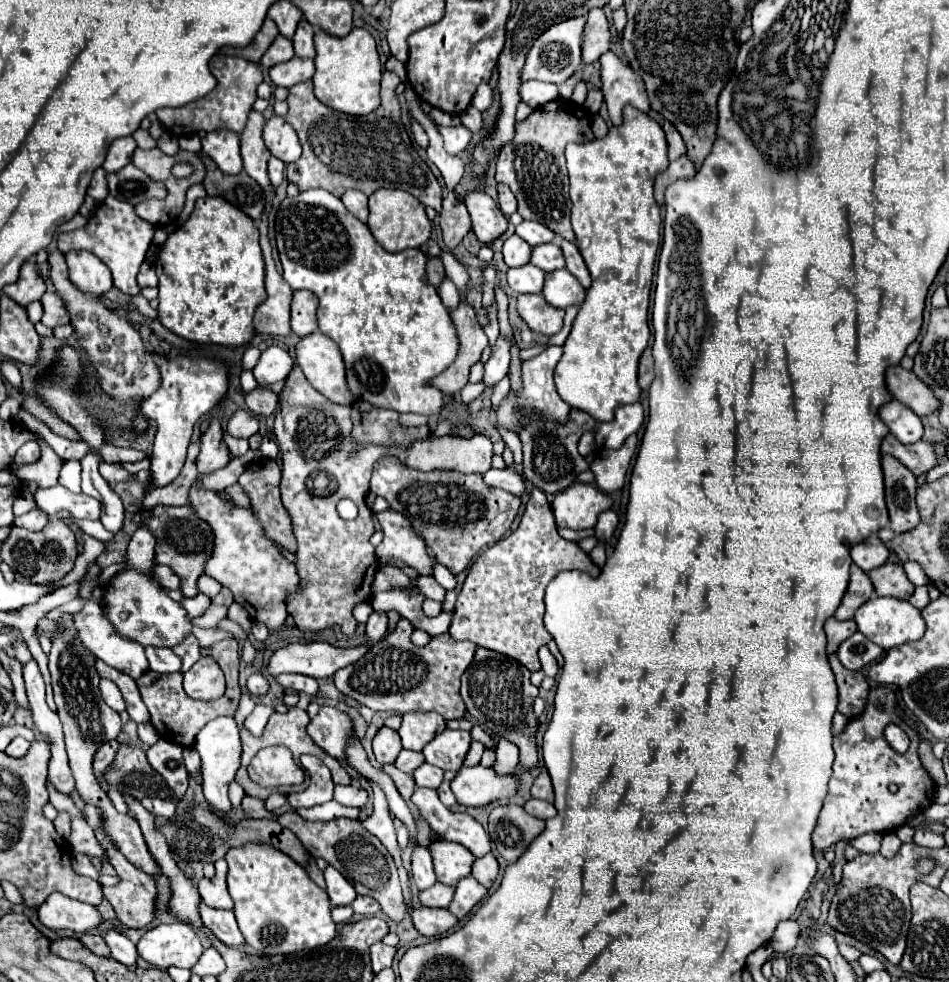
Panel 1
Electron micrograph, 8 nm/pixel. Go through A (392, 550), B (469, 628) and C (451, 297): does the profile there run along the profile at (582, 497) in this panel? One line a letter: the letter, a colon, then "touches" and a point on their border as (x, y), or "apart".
A: apart
B: touches (553, 516)
C: apart

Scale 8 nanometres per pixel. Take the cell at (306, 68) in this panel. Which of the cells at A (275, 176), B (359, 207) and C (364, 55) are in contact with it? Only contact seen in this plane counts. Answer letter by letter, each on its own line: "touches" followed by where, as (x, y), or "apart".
A: apart
B: apart
C: touches (315, 69)

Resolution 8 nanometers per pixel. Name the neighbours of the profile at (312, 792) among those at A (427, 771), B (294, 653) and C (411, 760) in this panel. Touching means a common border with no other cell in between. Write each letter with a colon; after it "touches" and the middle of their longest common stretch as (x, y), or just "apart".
A: apart
B: apart
C: apart

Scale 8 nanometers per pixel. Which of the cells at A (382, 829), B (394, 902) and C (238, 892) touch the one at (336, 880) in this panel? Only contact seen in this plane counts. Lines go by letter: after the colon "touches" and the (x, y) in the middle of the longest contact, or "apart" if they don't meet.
A: apart
B: touches (344, 877)
C: touches (328, 898)

